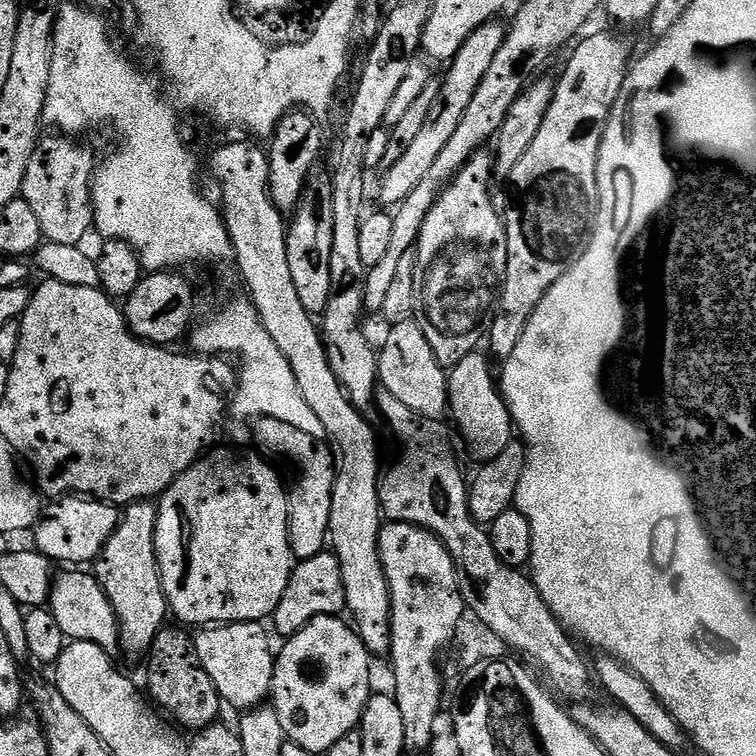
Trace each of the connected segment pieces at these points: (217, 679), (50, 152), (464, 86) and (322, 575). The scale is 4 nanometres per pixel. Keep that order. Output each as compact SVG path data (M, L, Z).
M260 622L222 624L201 627L197 631L200 633L195 633L198 658L227 707L229 704L239 710L251 710L261 707L269 699L276 662L274 648L272 652L272 644L264 627Z
M64 134L52 135L56 136L45 135L36 147L34 158L26 170L22 199L30 202L34 214L38 214L47 243L79 245L80 239L94 228L92 178L97 160L86 145L76 141L79 139Z
M489 22L474 30L470 38L466 38L458 54L447 65L448 73L444 76L444 85L442 83L439 85L436 104L426 118L426 126L422 126L422 131L419 132L417 140L410 145L410 150L406 150L406 154L402 154L402 158L398 158L398 162L383 173L384 181L380 184L382 203L392 204L391 206L400 205L414 190L414 186L418 186L418 182L426 178L426 173L429 172L430 166L434 166L438 154L446 150L446 142L454 138L454 130L458 130L458 122L462 122L470 102L474 102L474 90L478 90L478 82L486 78L486 70L490 70L494 54L502 50L505 35L505 25L500 25L500 22Z
M331 550L319 552L314 558L299 561L290 574L290 582L286 582L286 590L278 602L275 612L272 613L271 623L276 623L276 628L281 632L281 637L287 638L298 634L314 618L319 616L340 616L346 608L346 590L342 586L342 566L338 562L336 553Z

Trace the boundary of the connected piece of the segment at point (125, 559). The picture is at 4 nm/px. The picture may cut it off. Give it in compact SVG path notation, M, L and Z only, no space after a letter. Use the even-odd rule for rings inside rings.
M138 500L127 505L120 517L120 525L114 534L110 534L94 564L96 580L106 598L110 598L110 606L114 606L116 621L120 624L120 648L132 656L143 657L151 651L156 635L166 628L164 619L170 616L156 561L156 509L157 505L152 500Z

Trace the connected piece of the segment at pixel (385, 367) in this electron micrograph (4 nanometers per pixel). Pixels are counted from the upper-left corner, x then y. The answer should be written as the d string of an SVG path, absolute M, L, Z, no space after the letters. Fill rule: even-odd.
M409 318L401 324L391 325L392 333L385 338L384 349L381 347L378 352L378 380L383 391L394 394L398 402L410 406L410 410L414 410L419 416L438 420L449 411L446 369L436 361L434 350L430 350L430 342L426 342L423 327L414 321L415 319Z

